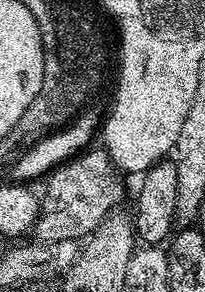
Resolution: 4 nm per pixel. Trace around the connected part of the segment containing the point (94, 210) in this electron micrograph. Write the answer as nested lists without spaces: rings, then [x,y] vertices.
[[[102,147],[88,148],[78,155],[66,160],[46,178],[47,194],[44,192],[39,206],[39,217],[35,221],[34,236],[39,241],[56,241],[57,239],[73,239],[79,241],[90,237],[93,230],[111,216],[115,205],[123,197],[123,185],[119,182],[120,174],[113,171],[111,158]]]

